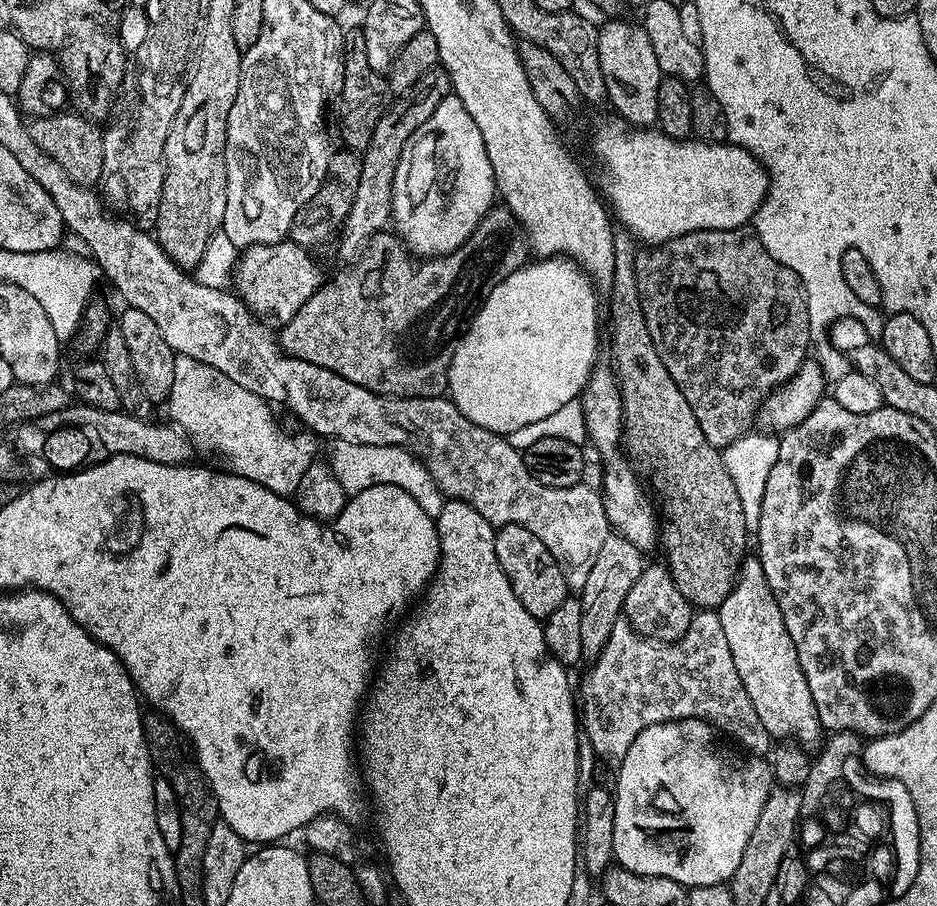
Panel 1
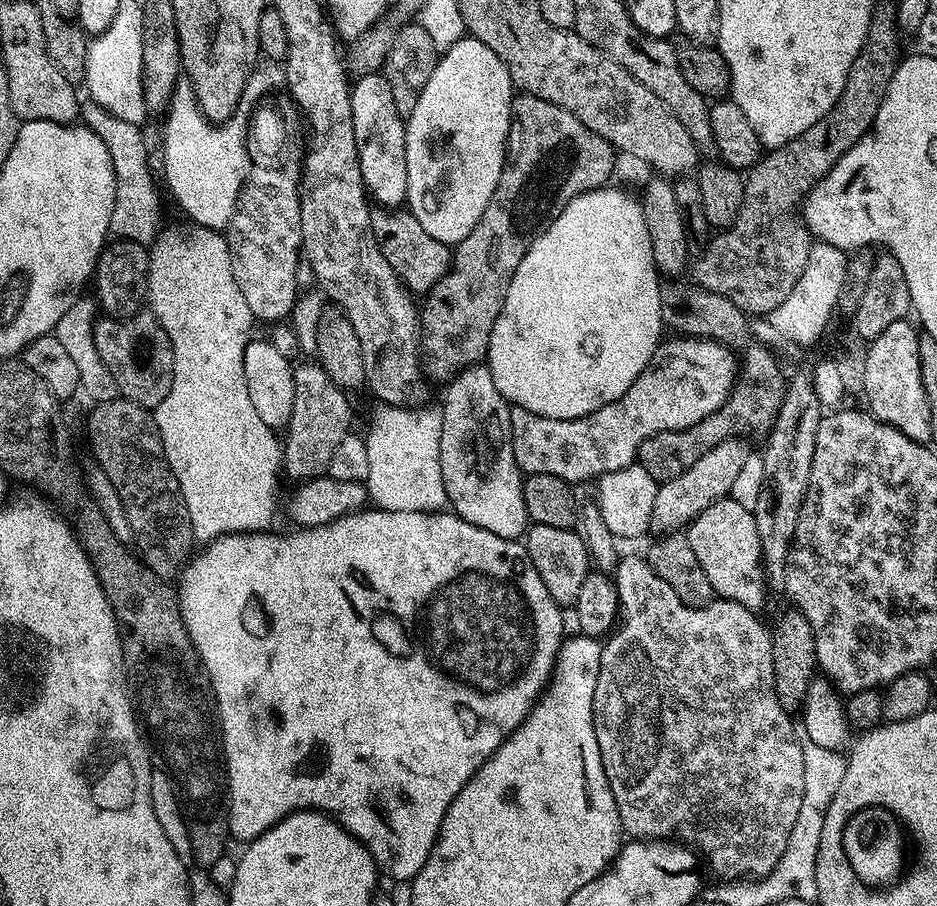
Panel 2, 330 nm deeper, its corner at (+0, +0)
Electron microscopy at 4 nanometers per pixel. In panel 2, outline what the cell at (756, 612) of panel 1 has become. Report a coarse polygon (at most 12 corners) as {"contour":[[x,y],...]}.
{"contour":[[725,498],[686,535],[713,593],[760,610],[756,512]]}

